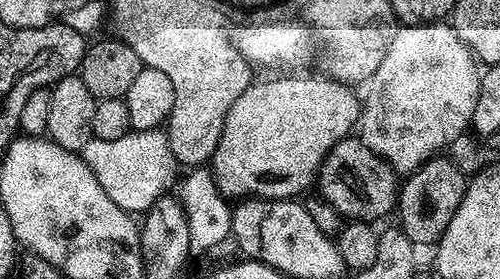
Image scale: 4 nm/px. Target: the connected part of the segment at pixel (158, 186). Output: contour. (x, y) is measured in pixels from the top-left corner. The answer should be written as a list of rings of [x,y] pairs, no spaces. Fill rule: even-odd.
[[[165,129],[157,130],[131,130],[129,134],[120,136],[120,140],[100,140],[94,138],[81,150],[82,159],[92,168],[96,180],[100,180],[100,188],[112,196],[112,204],[116,204],[120,209],[138,216],[150,209],[152,204],[156,204],[158,198],[167,193],[166,190],[174,182],[174,177],[180,171],[180,164],[172,156],[170,139],[166,137]]]

